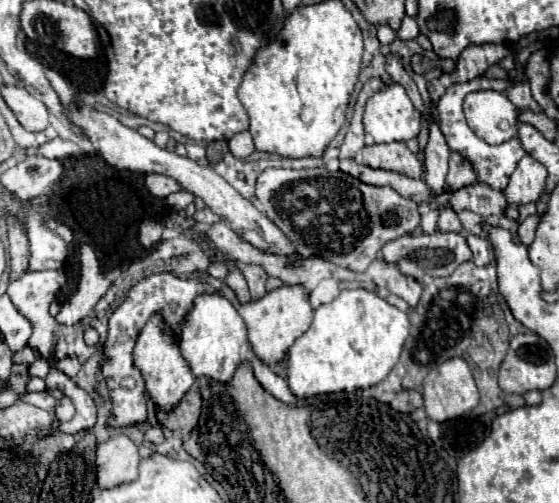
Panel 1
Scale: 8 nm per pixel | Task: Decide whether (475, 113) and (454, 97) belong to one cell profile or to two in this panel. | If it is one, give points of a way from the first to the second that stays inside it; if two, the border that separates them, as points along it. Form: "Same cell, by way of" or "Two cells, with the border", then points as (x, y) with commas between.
Two cells, with the border (504, 92), (493, 90), (472, 92), (464, 100), (463, 111), (472, 132), (488, 142), (488, 144), (500, 145), (517, 137)

